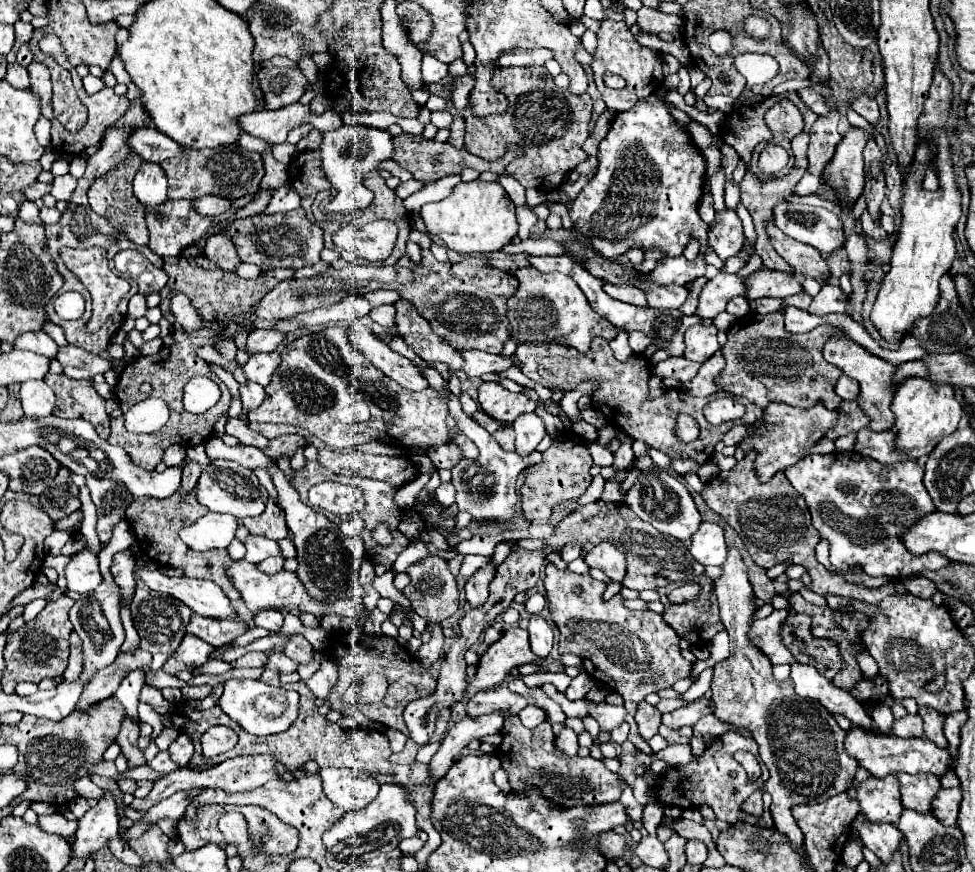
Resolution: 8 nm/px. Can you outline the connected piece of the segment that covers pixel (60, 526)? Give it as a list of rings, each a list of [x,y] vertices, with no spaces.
[[[82,509],[66,515],[64,519],[54,521],[54,529],[58,529],[58,531],[76,531],[80,527],[80,523],[82,523]]]

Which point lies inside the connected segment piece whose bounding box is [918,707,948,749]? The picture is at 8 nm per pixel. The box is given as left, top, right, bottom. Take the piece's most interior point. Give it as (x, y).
(933, 720)

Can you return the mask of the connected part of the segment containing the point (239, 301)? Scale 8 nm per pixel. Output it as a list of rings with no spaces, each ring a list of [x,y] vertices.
[[[164,257],[164,273],[168,275],[168,283],[166,287],[160,291],[162,299],[170,299],[172,293],[184,293],[188,295],[194,305],[200,309],[202,315],[206,315],[208,319],[214,319],[214,315],[236,315],[238,311],[242,313],[250,313],[250,307],[254,307],[254,303],[258,303],[258,299],[262,299],[262,295],[266,295],[266,291],[270,291],[274,285],[280,283],[280,279],[288,279],[296,273],[296,269],[274,269],[274,271],[266,271],[262,273],[256,281],[246,281],[234,273],[224,273],[222,269],[218,269],[214,263],[210,263],[206,257],[196,257],[196,259],[184,259],[184,257]]]

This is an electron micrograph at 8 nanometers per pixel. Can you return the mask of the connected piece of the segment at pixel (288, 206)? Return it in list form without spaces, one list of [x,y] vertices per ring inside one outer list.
[[[282,185],[280,189],[274,191],[264,213],[288,213],[298,207],[300,207],[300,197],[296,195],[296,191],[290,185]]]

